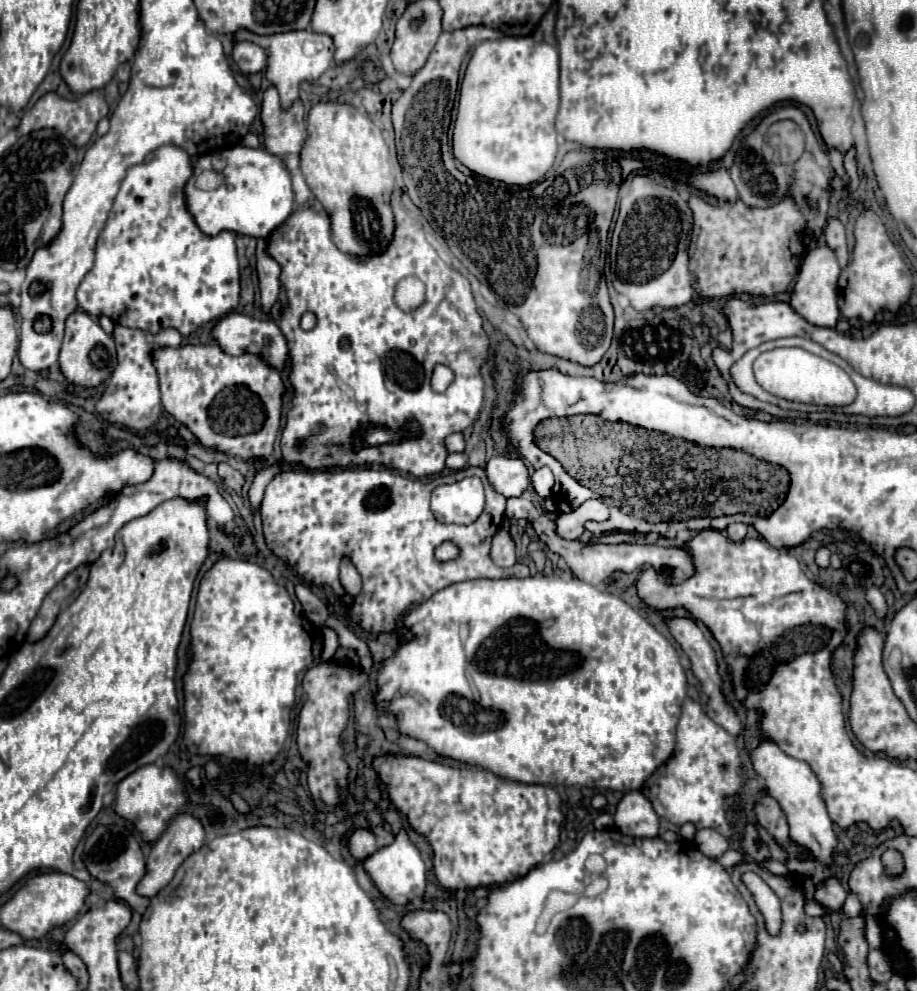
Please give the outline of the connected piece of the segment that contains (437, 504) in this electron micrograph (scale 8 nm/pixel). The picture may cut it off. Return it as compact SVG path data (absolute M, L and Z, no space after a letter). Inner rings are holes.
M464 478L454 484L442 484L432 492L432 512L440 522L446 524L470 524L474 522L484 508L484 488L480 478Z

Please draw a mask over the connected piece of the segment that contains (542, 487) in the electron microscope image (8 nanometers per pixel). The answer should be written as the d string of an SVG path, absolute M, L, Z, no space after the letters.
M546 466L538 468L538 470L532 474L532 486L534 486L534 490L536 490L542 498L548 498L550 492L552 492L552 486L554 486L554 476L552 476L550 468L546 468Z

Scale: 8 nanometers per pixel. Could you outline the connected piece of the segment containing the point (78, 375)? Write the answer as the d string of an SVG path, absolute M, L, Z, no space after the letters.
M72 314L66 320L66 334L58 364L68 382L78 386L98 386L102 380L110 378L112 370L116 368L114 340L98 326L90 314Z

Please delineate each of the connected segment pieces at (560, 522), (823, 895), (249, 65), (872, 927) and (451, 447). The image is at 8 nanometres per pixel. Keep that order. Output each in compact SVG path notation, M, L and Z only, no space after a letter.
M580 506L578 510L574 512L568 512L568 514L560 514L556 518L556 534L564 540L576 540L580 538L580 534L584 532L584 524L588 520L588 510L586 506Z
M830 876L816 884L814 900L828 910L840 910L846 900L846 890L842 888L842 884L838 882L836 876Z
M240 40L236 46L234 46L234 62L240 66L240 70L244 74L256 74L256 72L262 72L266 62L268 62L268 52L254 44L254 42L248 42L248 40Z
M866 916L866 938L872 948L880 946L880 942L882 942L880 924L878 924L878 920L874 920L874 916Z
M450 434L444 440L444 444L446 444L448 452L464 452L464 438L462 438L462 434Z

